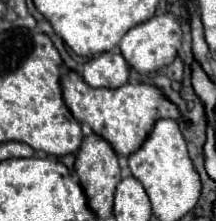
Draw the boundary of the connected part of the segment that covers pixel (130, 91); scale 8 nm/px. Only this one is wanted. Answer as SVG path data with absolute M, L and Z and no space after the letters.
M69 71L67 77L61 79L63 85L63 97L71 113L75 115L77 121L87 123L95 135L103 137L105 141L111 143L117 155L129 157L135 153L141 143L147 139L151 133L155 121L159 119L181 119L179 107L169 101L163 91L151 83L127 83L119 89L93 89L85 85L85 81L75 73Z

